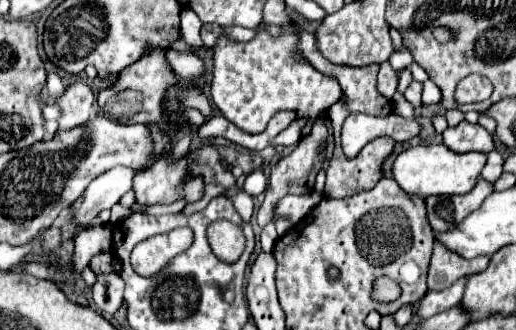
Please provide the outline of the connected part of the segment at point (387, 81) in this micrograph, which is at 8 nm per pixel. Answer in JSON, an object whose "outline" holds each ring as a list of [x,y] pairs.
{"outline":[[[383,62],[383,64],[381,64],[381,78],[379,78],[379,82],[377,82],[379,92],[391,100],[393,94],[397,92],[397,82],[399,82],[399,74],[391,70],[389,62]]]}

